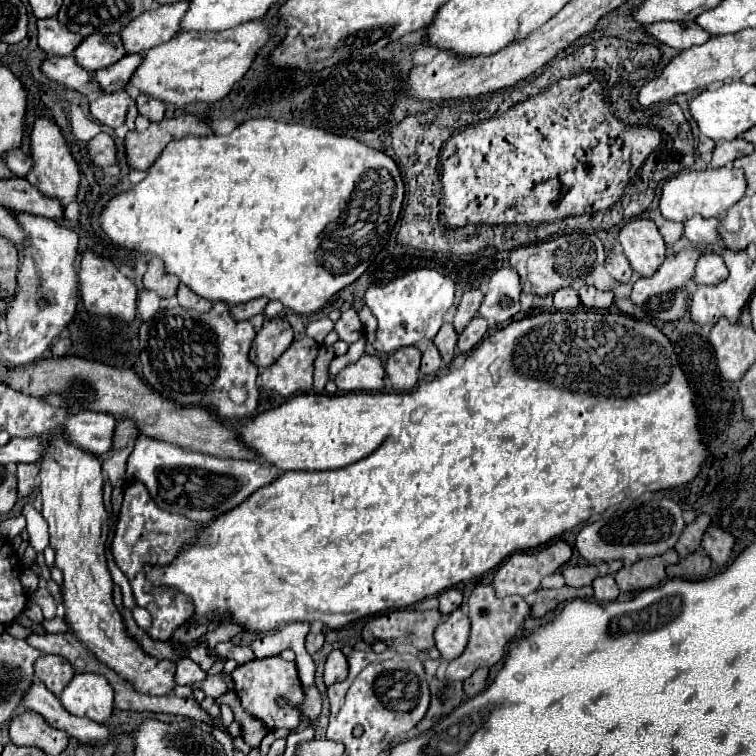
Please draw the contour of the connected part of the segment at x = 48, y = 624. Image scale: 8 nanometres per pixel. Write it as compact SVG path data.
M57 616L53 620L43 620L41 624L47 632L67 632L69 630L67 624L65 624L65 618L61 618L61 616Z

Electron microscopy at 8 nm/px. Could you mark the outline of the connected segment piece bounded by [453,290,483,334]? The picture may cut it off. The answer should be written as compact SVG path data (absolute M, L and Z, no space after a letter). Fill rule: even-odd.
M469 290L469 292L463 294L463 298L459 302L459 308L455 312L455 318L453 318L453 326L455 326L457 334L461 334L463 328L469 324L469 320L477 314L477 310L481 306L481 300L483 300L481 290Z

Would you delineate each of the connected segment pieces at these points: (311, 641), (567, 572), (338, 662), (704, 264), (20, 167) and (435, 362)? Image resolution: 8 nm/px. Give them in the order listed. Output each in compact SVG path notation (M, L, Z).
M313 624L311 632L307 634L307 652L309 654L315 654L319 648L323 646L323 632L321 632L321 626Z
M601 562L599 566L567 566L563 568L563 576L567 586L589 586L597 576L609 574L609 564Z
M333 650L329 656L327 656L327 662L325 662L325 670L323 670L323 680L325 680L325 686L331 686L335 682L341 682L347 678L347 658L343 656L341 650Z
M717 252L703 254L695 266L695 282L697 284L719 284L729 276L725 260Z
M13 148L5 154L5 164L11 168L11 172L15 172L15 176L25 178L31 170L31 156L19 148Z
M429 344L429 346L427 346L427 350L423 352L421 372L423 372L423 374L427 374L427 376L431 376L431 374L435 374L435 372L439 370L439 366L441 366L441 356L439 356L439 350L437 350L433 344Z

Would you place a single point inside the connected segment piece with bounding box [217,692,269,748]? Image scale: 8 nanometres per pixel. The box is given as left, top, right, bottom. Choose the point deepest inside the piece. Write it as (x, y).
(254, 730)

